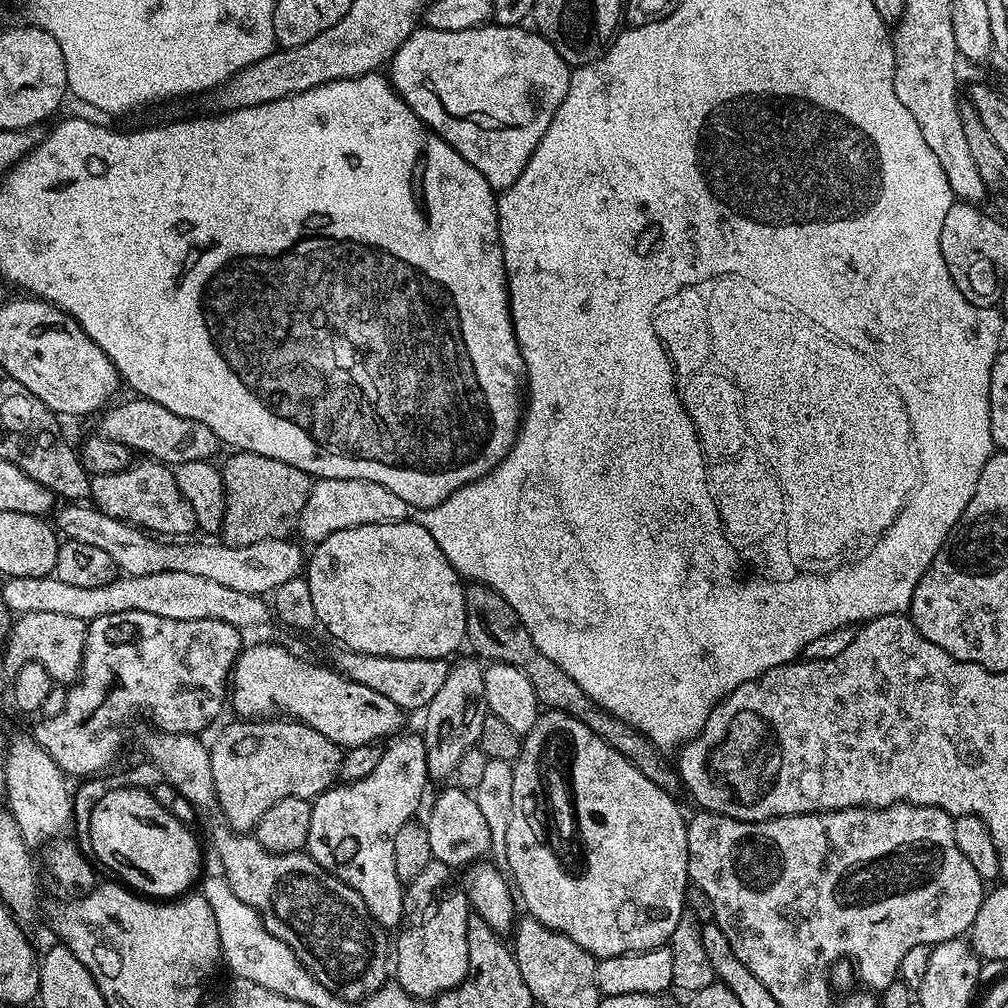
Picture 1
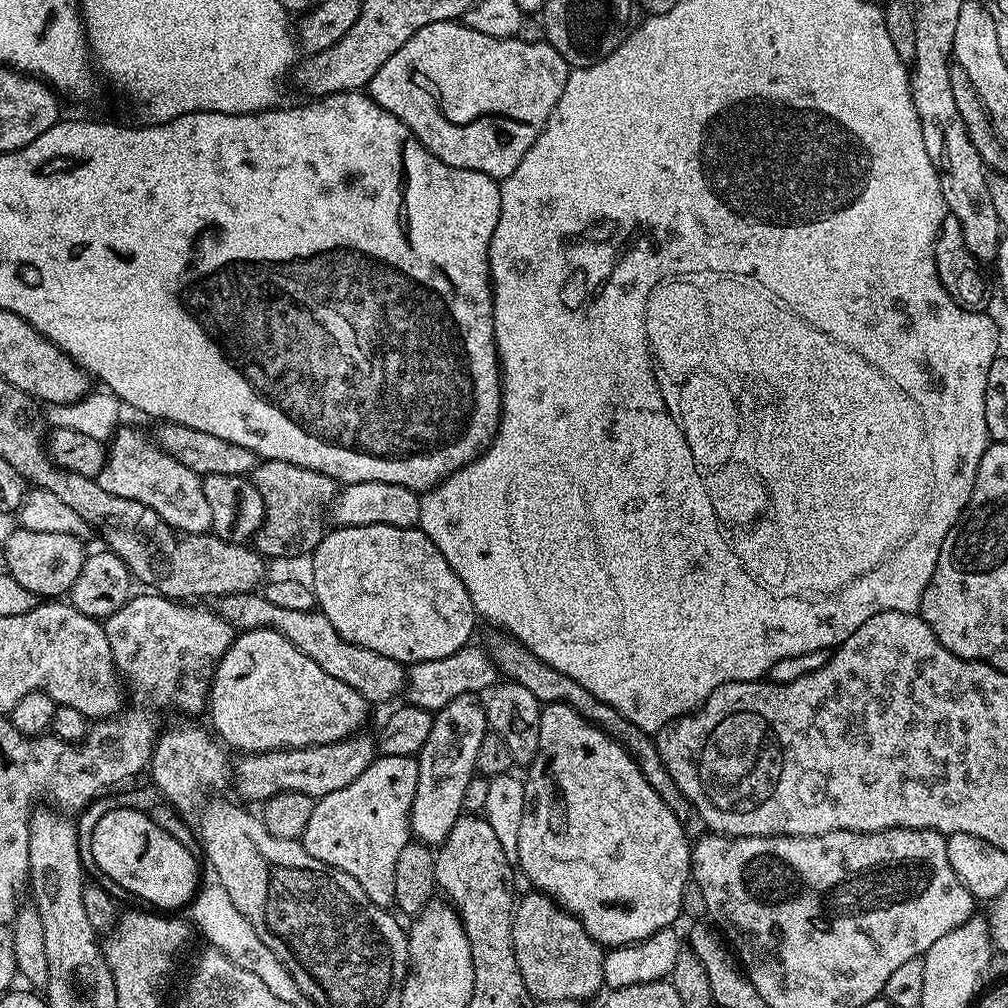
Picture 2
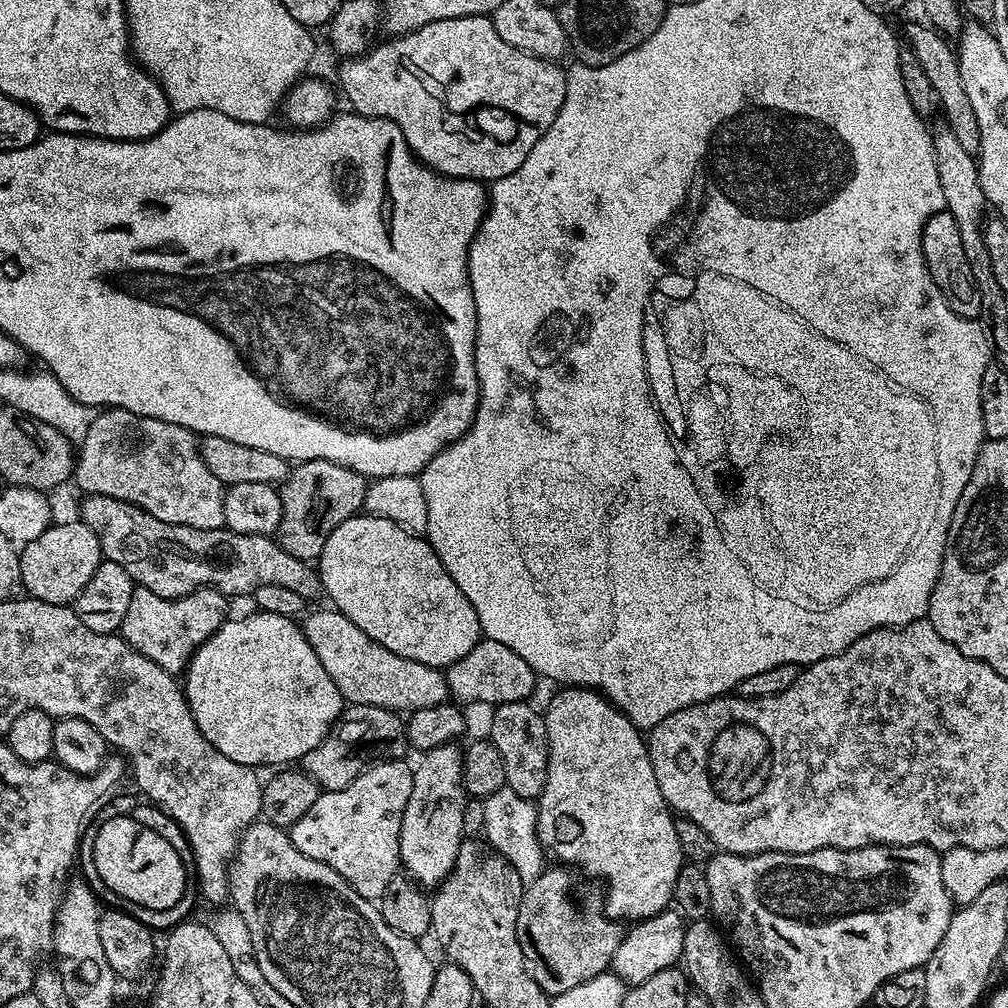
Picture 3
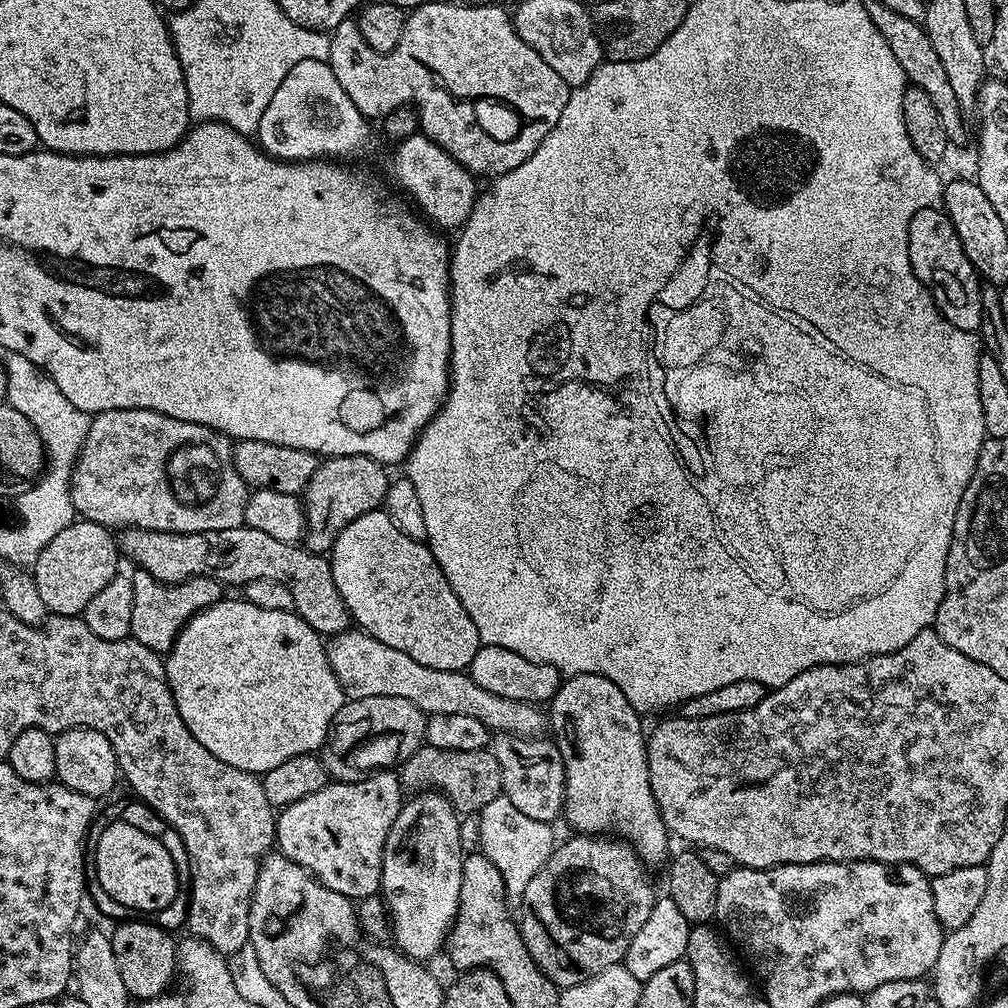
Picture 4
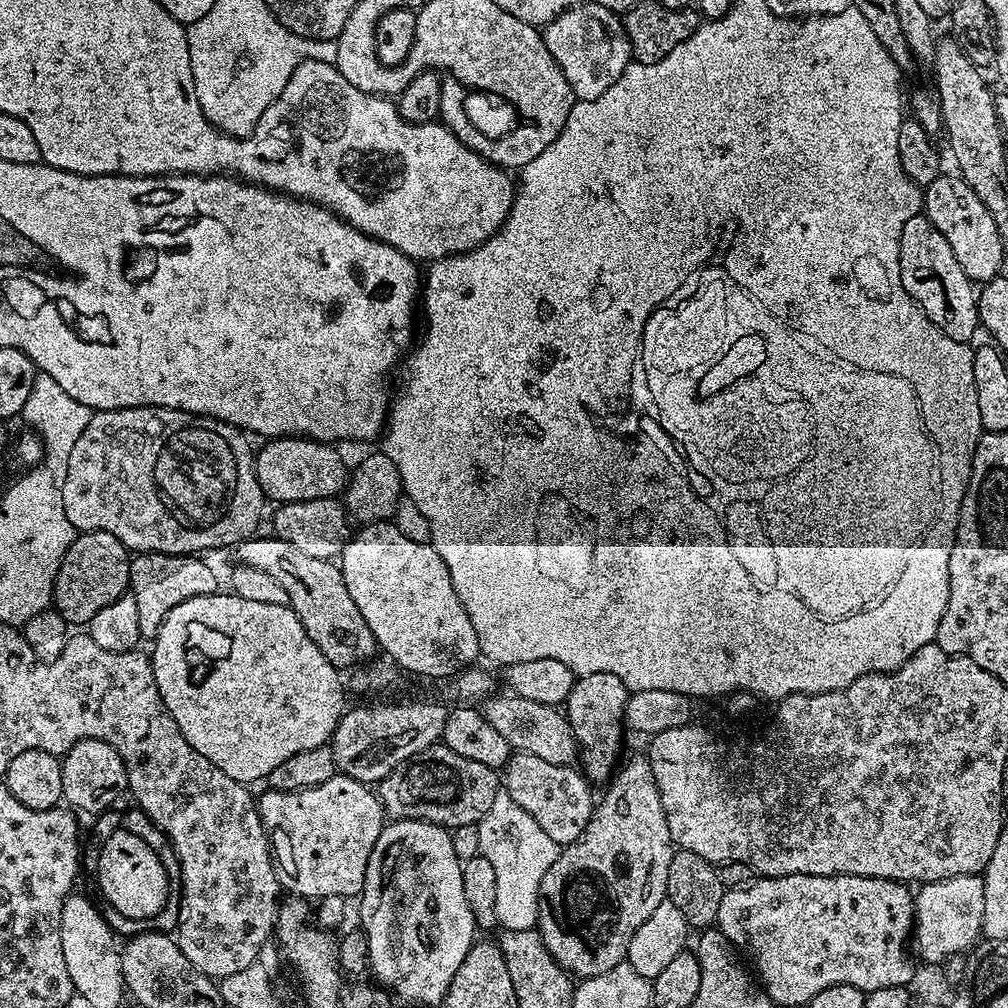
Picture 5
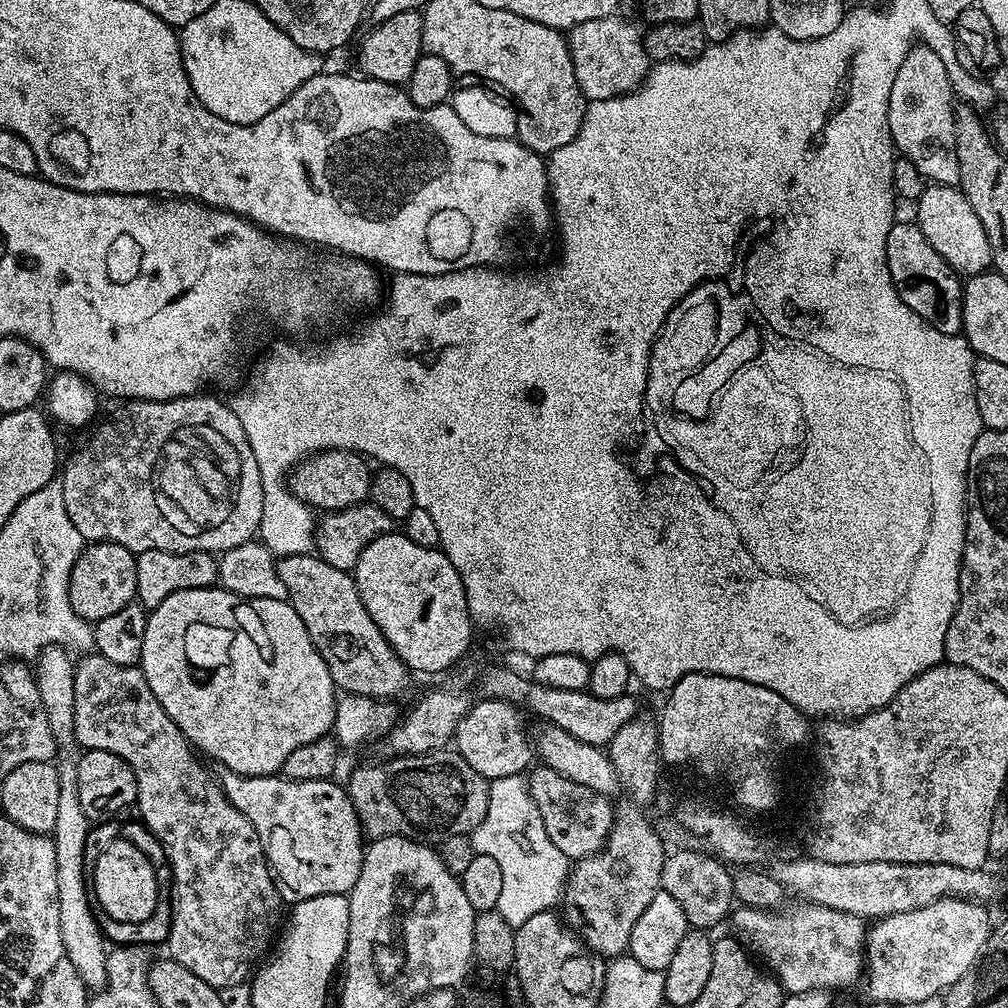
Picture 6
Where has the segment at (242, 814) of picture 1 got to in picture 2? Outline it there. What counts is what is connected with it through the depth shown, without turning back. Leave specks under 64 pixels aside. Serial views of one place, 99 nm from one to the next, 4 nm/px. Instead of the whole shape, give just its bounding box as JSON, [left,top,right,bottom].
[234,734,378,802]

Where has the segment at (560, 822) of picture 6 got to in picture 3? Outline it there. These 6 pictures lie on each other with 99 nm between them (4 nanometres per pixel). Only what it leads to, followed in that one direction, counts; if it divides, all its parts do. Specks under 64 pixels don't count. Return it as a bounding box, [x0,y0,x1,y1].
[487,700,548,801]

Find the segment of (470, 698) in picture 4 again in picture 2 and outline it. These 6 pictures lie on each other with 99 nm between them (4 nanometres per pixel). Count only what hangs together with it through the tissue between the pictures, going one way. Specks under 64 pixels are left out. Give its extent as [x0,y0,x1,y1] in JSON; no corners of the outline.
[215,591,406,705]

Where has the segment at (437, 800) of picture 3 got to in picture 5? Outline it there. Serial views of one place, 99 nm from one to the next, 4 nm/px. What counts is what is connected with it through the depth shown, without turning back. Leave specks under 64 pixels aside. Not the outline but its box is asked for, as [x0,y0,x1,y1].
[358,820,477,1005]

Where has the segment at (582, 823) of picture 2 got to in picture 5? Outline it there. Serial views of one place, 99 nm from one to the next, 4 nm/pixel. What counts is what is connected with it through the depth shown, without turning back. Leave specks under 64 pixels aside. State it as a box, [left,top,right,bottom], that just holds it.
[566,674,629,781]

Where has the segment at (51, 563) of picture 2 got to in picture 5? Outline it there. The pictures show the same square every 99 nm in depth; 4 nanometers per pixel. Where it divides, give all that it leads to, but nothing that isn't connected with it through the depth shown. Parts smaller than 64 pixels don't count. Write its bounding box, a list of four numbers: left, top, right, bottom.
[52,532,130,626]

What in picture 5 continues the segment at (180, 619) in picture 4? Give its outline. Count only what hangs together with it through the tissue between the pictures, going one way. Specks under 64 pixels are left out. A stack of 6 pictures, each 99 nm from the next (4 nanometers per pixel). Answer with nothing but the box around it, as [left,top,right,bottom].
[128,552,217,637]

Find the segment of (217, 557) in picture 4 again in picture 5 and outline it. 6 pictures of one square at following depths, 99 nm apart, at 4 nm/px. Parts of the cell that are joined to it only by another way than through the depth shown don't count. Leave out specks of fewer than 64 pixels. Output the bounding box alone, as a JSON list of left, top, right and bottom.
[235,534,378,670]

